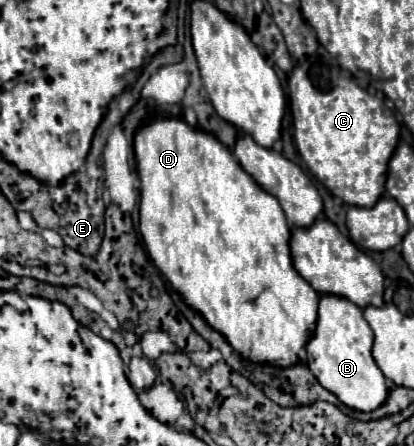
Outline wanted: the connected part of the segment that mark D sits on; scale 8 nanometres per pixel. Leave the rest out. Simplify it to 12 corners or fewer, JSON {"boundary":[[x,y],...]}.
{"boundary":[[206,131],[134,137],[140,233],[244,361],[294,365],[318,293],[278,199]]}

